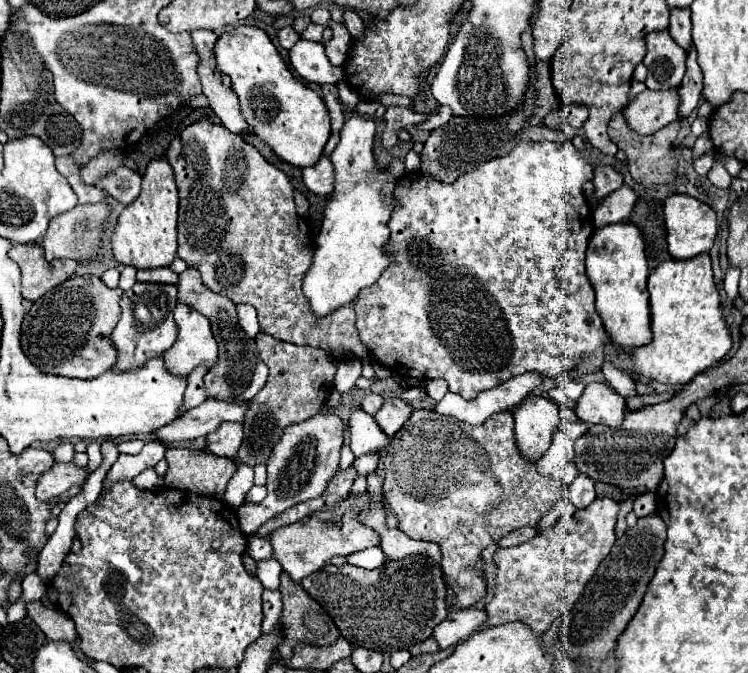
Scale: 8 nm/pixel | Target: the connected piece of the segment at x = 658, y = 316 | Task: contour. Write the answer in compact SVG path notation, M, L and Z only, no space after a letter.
M702 253L688 261L664 261L660 263L648 277L648 291L650 291L650 313L652 313L652 331L654 339L650 345L632 353L636 361L636 373L648 379L656 379L658 383L666 385L686 385L698 373L704 373L708 367L722 361L728 351L732 349L732 335L722 311L722 301L712 277L710 255Z

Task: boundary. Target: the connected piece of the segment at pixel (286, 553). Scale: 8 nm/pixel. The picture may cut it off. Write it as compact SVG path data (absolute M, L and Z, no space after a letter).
M364 491L362 495L350 493L338 505L332 505L332 507L326 505L324 509L310 513L304 519L292 523L288 527L280 527L280 529L268 533L270 545L272 545L272 555L278 557L282 569L292 577L294 583L300 583L304 577L308 577L310 573L324 567L324 563L328 563L336 555L346 557L354 551L362 551L362 549L380 545L380 533L374 531L372 527L360 523L360 517L358 517L358 513L362 513L368 507L368 501L370 501L368 491Z

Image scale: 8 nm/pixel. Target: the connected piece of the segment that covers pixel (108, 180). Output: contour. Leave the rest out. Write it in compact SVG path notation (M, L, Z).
M118 167L116 171L108 173L108 177L96 181L96 187L104 189L108 195L118 199L122 205L130 205L142 187L142 177L128 167Z

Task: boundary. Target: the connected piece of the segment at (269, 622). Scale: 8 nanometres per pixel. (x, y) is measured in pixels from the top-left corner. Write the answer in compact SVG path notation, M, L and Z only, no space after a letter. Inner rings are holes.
M265 589L262 594L262 601L264 614L262 633L264 634L271 632L280 619L283 610L283 597L279 589Z

